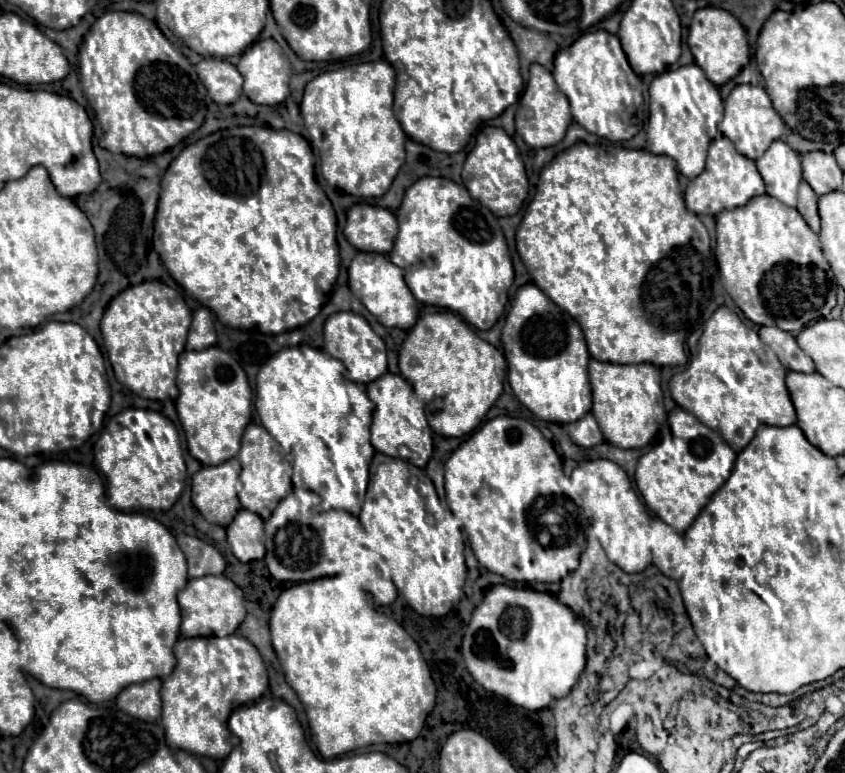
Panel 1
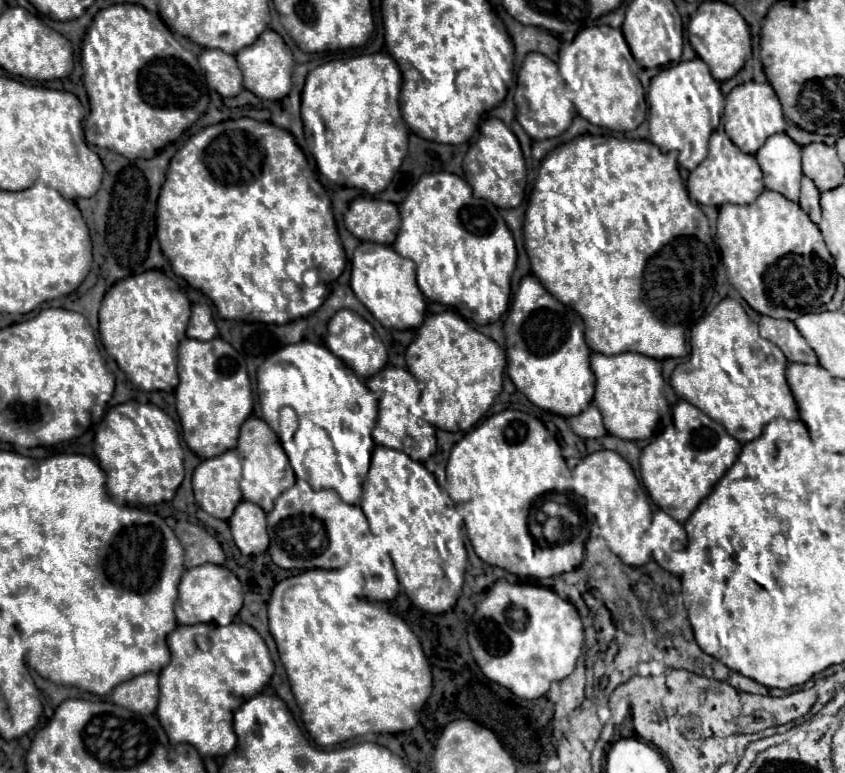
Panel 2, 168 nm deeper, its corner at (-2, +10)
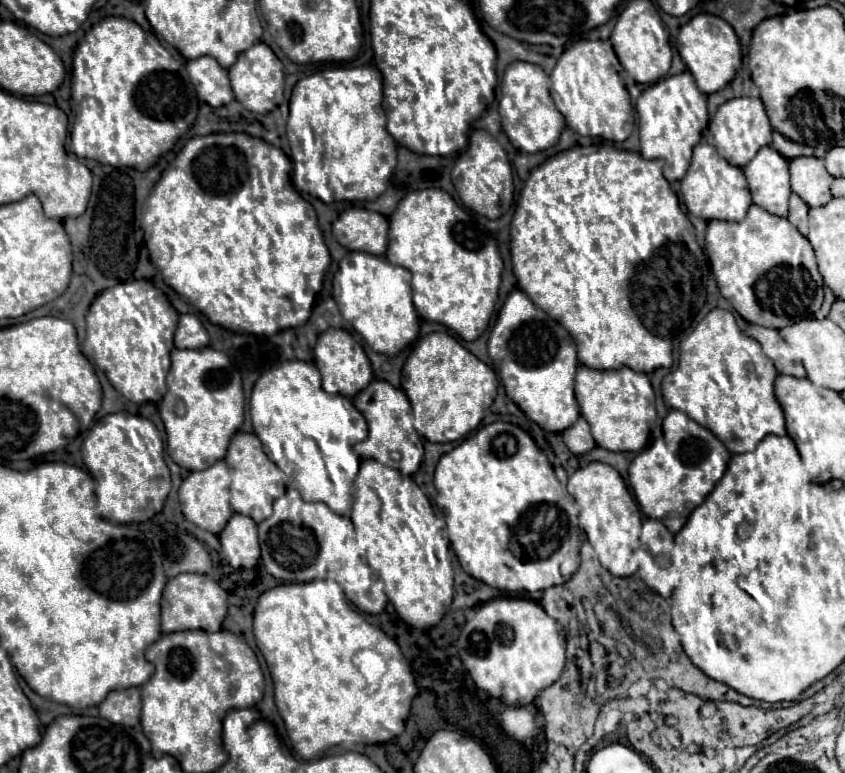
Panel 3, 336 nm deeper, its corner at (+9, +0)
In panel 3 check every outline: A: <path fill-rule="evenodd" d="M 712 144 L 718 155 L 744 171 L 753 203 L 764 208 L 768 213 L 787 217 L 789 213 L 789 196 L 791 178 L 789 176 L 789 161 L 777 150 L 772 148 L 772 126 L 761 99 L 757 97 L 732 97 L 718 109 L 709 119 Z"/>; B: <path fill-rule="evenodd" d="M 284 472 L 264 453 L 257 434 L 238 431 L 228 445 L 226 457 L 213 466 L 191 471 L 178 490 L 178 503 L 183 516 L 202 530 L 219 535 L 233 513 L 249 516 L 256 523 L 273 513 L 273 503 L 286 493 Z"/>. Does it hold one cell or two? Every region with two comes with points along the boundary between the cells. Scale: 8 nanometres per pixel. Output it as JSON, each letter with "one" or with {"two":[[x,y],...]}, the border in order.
{"A":{"two":[[770,145],[764,145],[741,168]]},"B":{"two":[[223,459],[230,470],[228,499],[229,506],[234,511]]}}

